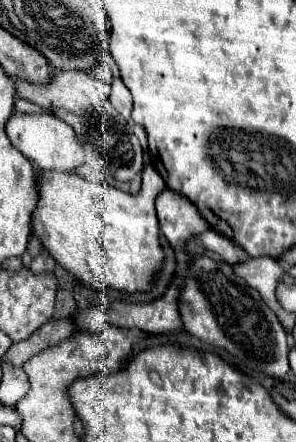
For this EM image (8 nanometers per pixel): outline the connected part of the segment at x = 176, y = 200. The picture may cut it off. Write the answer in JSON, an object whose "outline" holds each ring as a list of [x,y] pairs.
{"outline":[[[163,189],[157,195],[155,205],[157,205],[159,227],[177,253],[177,273],[183,275],[185,265],[189,261],[189,257],[185,257],[183,253],[185,241],[197,233],[207,231],[209,223],[201,217],[197,207],[185,195],[173,189]]]}

